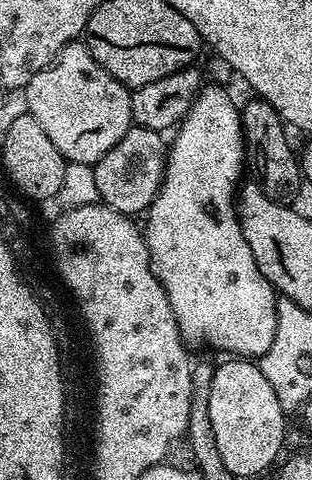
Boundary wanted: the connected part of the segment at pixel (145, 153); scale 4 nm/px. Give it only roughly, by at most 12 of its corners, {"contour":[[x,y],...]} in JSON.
{"contour":[[131,126],[93,165],[104,207],[135,217],[159,192],[169,143]]}

